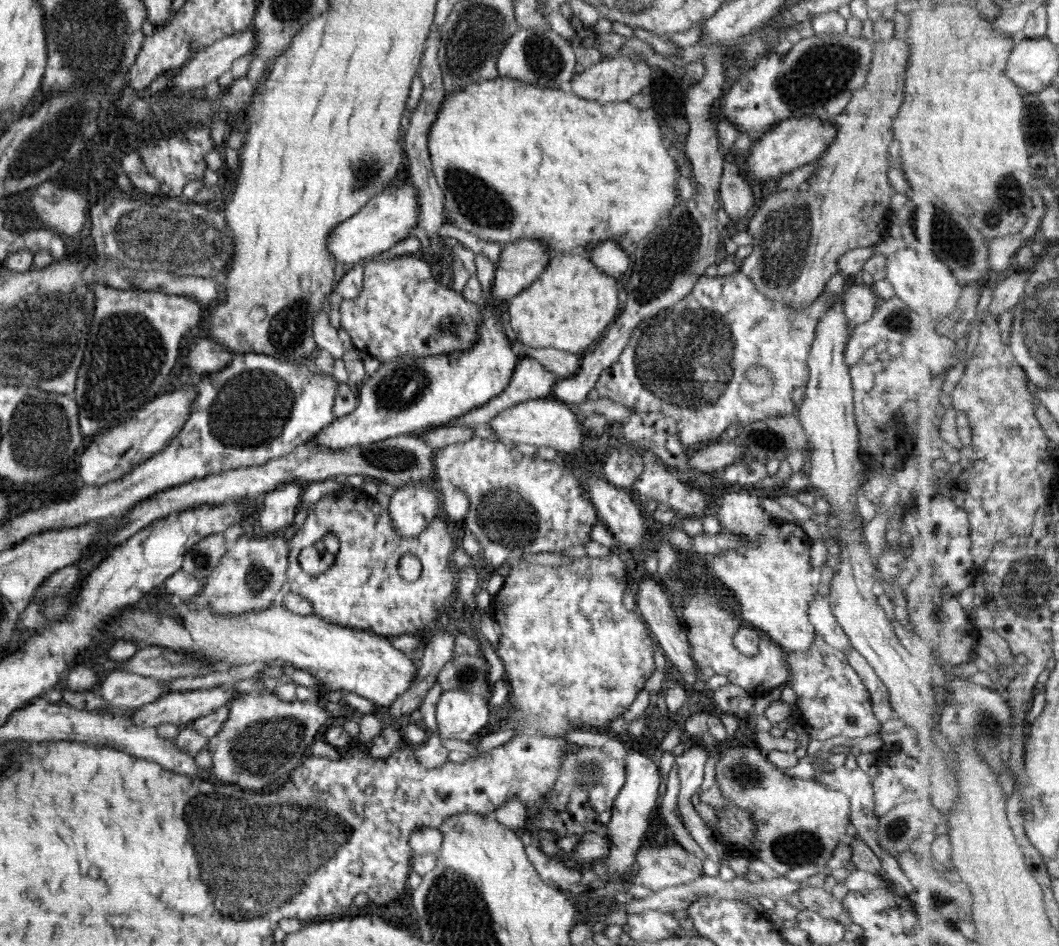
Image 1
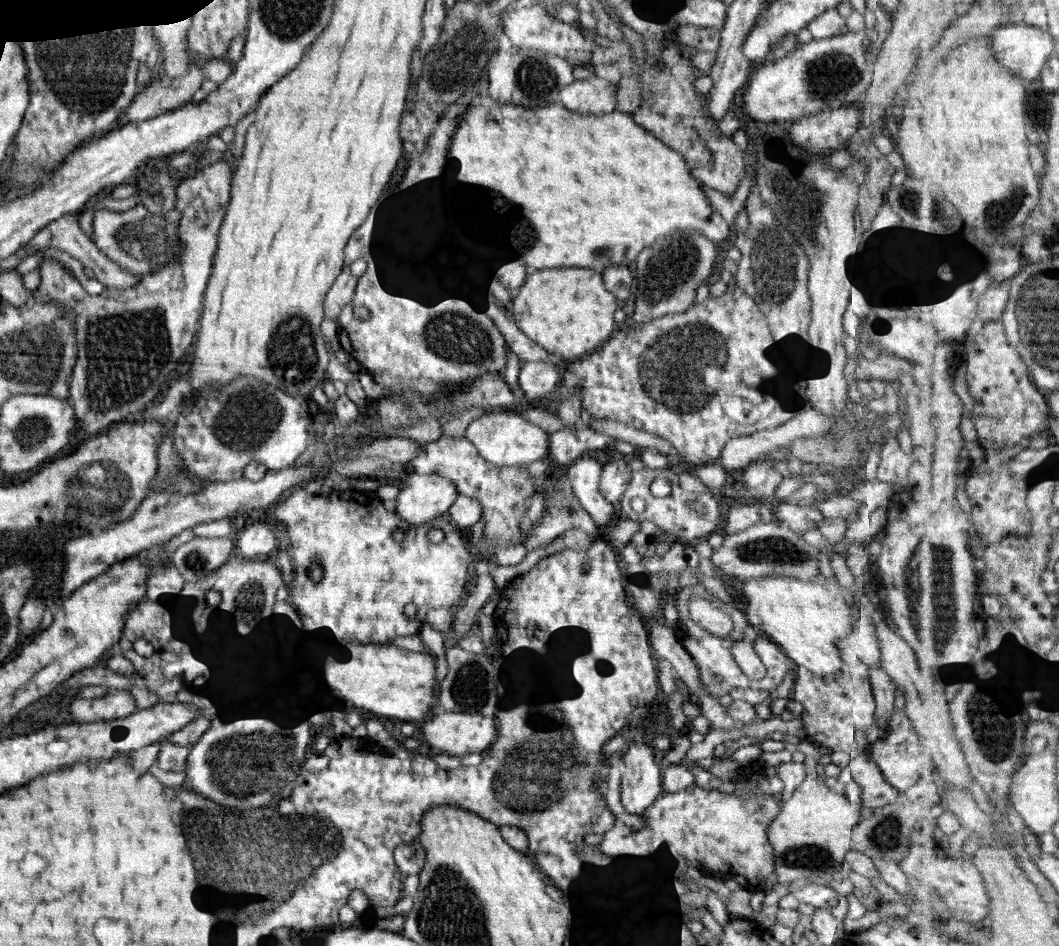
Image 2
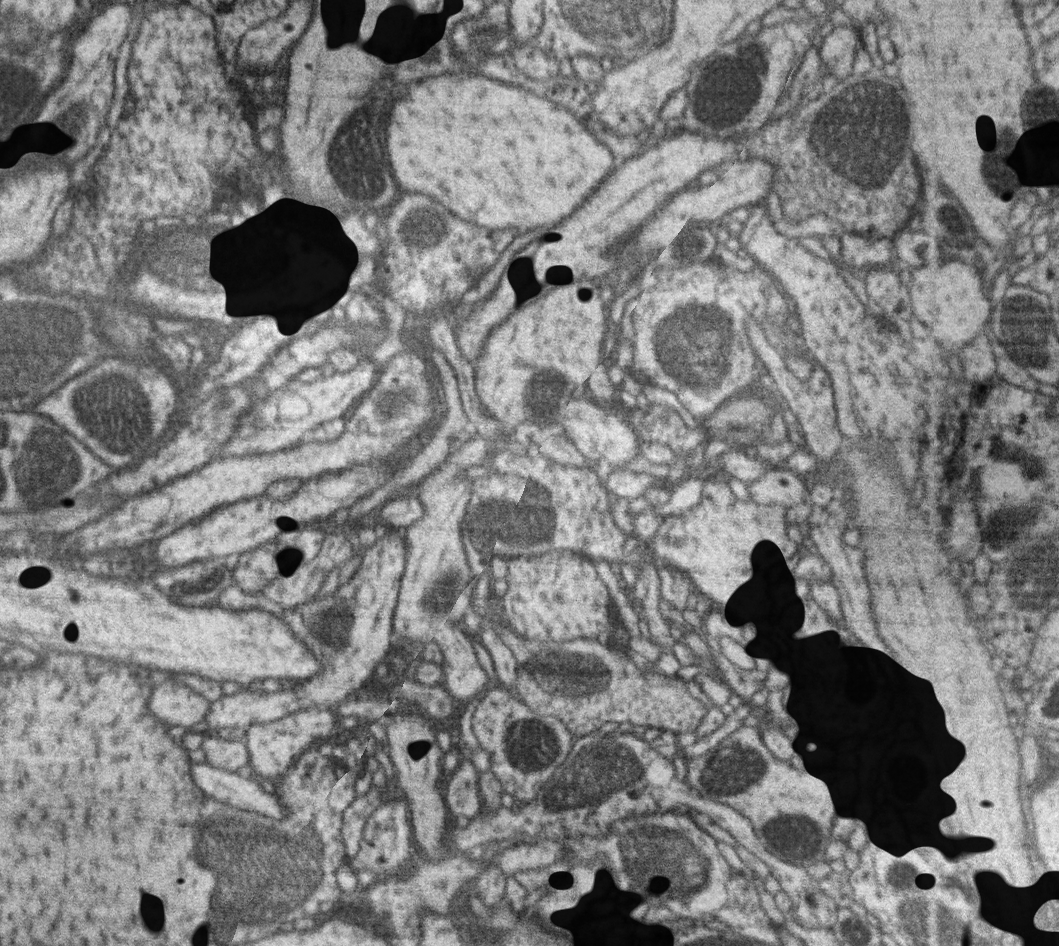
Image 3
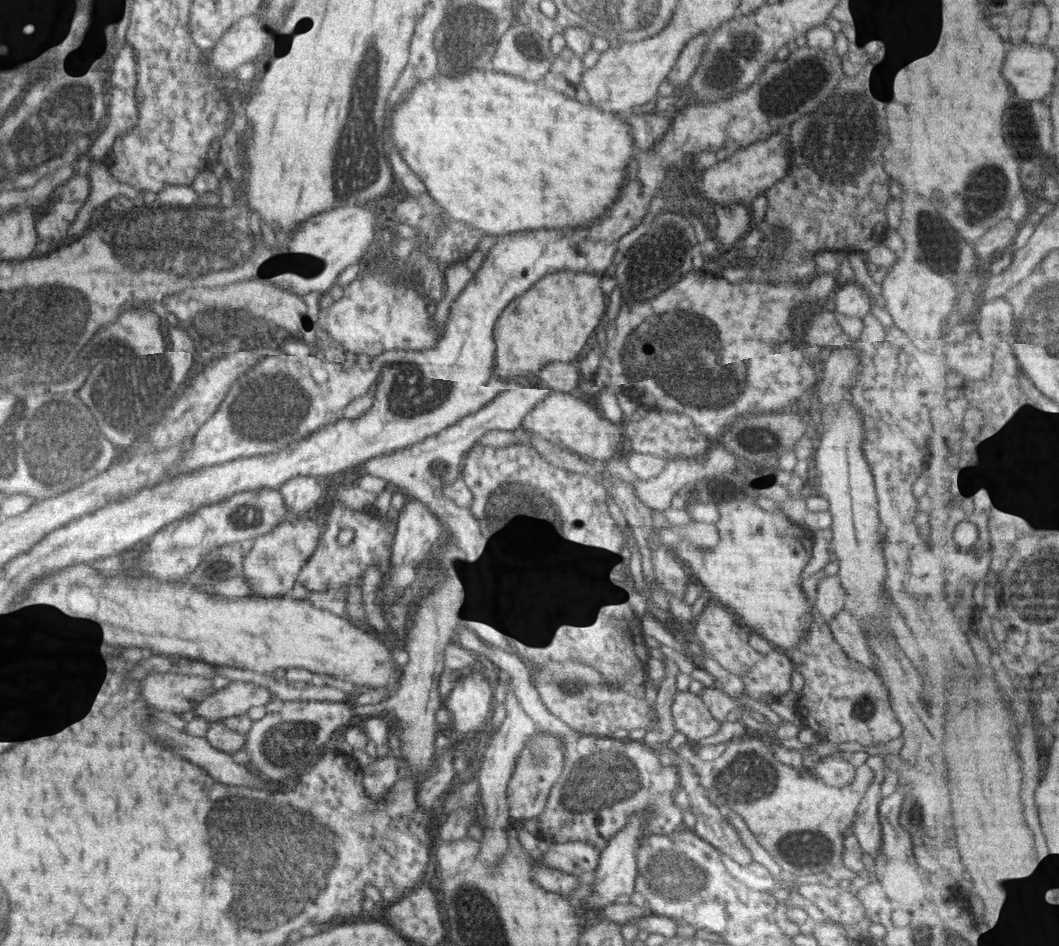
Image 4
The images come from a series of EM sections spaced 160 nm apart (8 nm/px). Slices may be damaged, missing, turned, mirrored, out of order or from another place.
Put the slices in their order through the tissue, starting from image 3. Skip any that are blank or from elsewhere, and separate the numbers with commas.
3, 4, 1, 2

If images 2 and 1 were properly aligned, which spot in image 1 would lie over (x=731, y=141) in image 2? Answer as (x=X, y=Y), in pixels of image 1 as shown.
(x=732, y=129)

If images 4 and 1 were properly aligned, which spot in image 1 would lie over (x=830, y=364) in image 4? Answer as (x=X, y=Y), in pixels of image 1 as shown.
(x=816, y=364)

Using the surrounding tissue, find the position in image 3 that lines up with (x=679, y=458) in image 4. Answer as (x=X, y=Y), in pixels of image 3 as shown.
(x=673, y=445)

